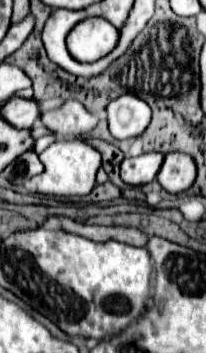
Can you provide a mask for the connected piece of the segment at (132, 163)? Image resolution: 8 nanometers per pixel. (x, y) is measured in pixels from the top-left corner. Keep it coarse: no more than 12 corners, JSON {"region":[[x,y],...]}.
{"region":[[161,152],[121,162],[121,178],[131,186],[155,180]]}

